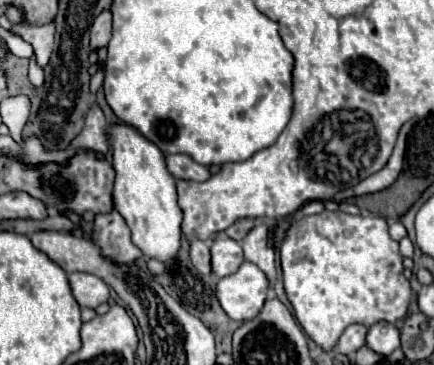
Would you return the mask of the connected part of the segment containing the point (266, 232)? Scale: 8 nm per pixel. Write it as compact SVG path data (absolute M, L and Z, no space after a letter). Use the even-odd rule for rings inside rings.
M260 224L256 228L252 228L246 238L240 242L242 250L244 250L244 260L256 264L270 280L270 284L274 284L277 277L275 251L270 246L270 228L266 224Z

